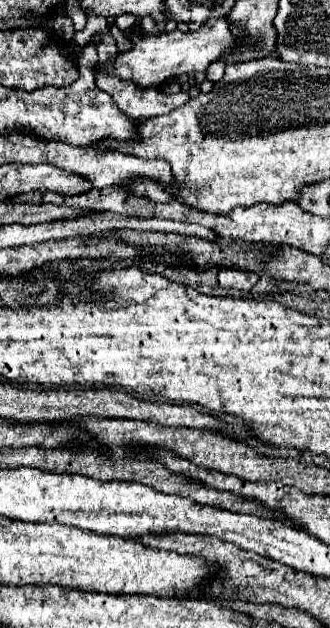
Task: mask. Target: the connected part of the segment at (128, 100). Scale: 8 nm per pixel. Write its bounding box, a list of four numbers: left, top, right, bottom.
[95,72,189,120]

